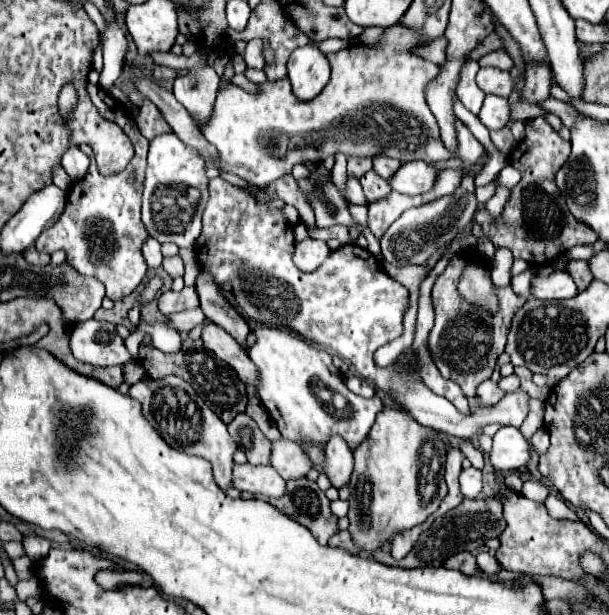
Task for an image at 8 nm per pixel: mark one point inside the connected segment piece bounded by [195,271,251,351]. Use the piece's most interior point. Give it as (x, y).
(216, 309)

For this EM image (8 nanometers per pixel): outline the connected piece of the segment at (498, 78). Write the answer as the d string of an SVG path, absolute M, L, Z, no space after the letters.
M481 67L477 73L477 85L483 93L493 93L501 97L509 97L513 91L513 79L507 71L495 67Z

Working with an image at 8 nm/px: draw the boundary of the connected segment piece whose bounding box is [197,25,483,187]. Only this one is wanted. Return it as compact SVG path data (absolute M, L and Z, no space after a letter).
M393 25L385 29L381 39L371 47L359 43L343 51L328 54L327 58L331 65L329 85L321 91L321 95L317 95L317 99L311 101L297 99L291 91L291 83L287 77L277 81L267 79L265 83L261 83L259 93L249 93L233 83L227 83L217 93L211 119L207 119L205 123L197 123L197 127L203 133L203 137L215 147L219 159L217 166L223 172L239 175L259 187L267 187L283 175L291 173L291 167L295 167L297 163L315 165L323 163L327 157L335 157L337 153L343 153L347 157L389 155L401 163L415 159L423 159L429 163L459 159L463 161L465 169L469 169L483 155L483 145L473 137L469 127L457 119L457 155L455 151L443 147L437 121L433 119L433 113L425 103L425 87L433 81L433 75L437 75L439 65L417 57L413 53L415 47L421 47L421 35L417 35L417 31L409 31L409 27Z

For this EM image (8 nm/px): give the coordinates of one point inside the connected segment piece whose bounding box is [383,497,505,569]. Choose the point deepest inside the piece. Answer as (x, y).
(467, 527)

